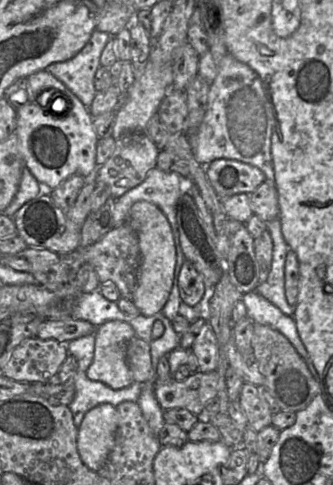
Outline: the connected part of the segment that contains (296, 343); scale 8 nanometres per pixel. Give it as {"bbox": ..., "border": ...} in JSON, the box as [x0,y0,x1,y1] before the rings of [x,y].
{"bbox":[241,291,317,379],"border":[[[256,291],[243,294],[241,300],[246,306],[246,316],[258,324],[267,325],[283,334],[303,358],[311,374],[317,379],[317,372],[300,339],[293,317],[285,315]]]}

